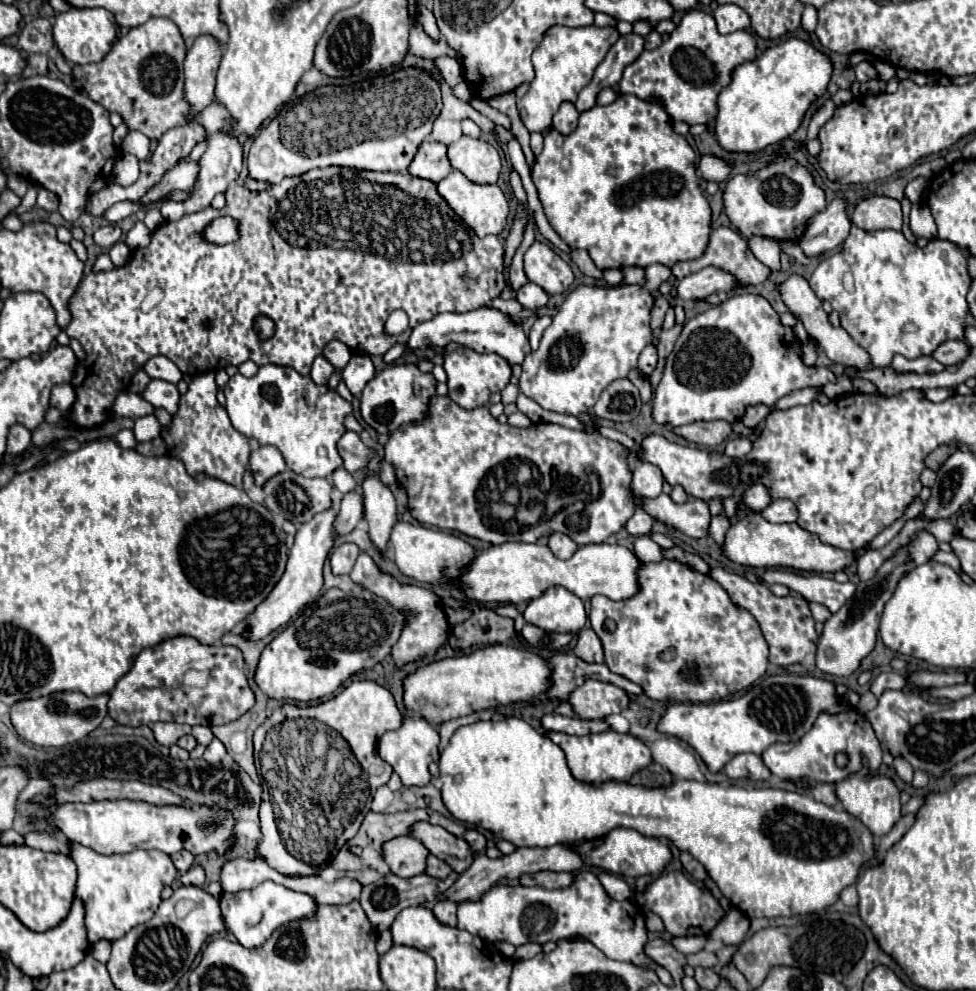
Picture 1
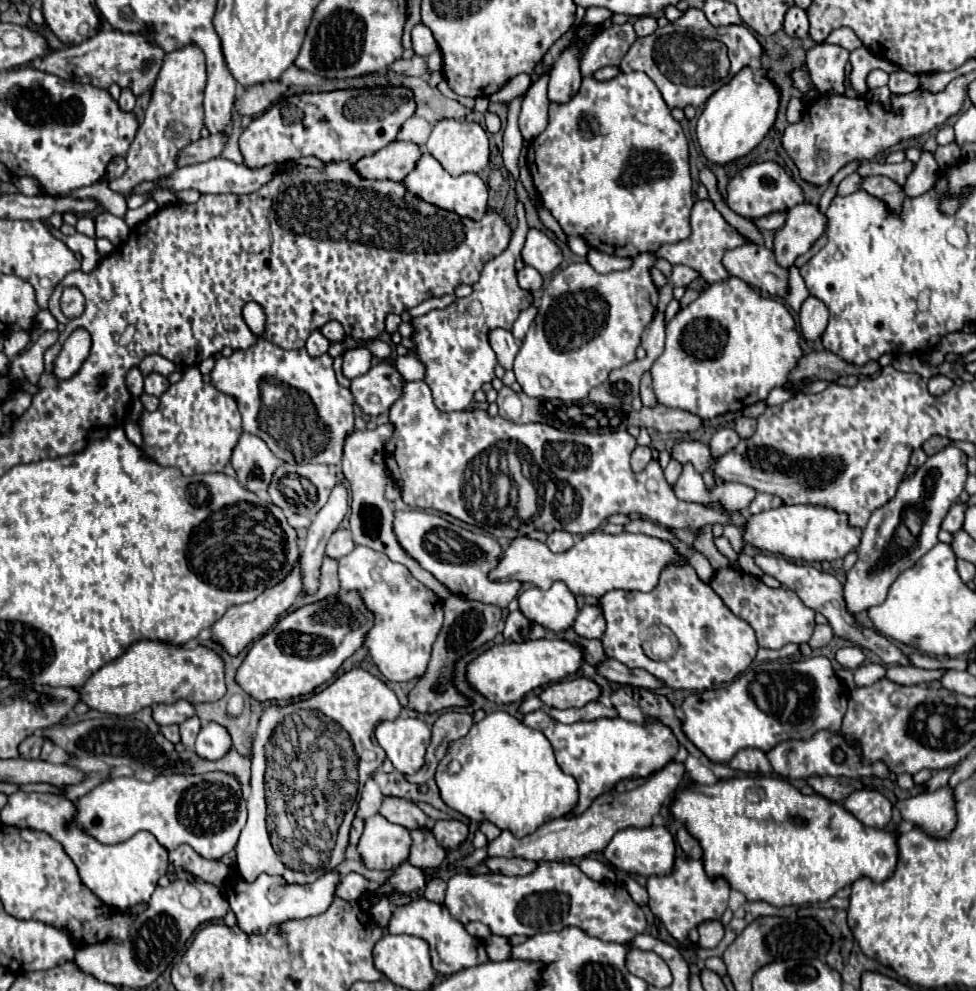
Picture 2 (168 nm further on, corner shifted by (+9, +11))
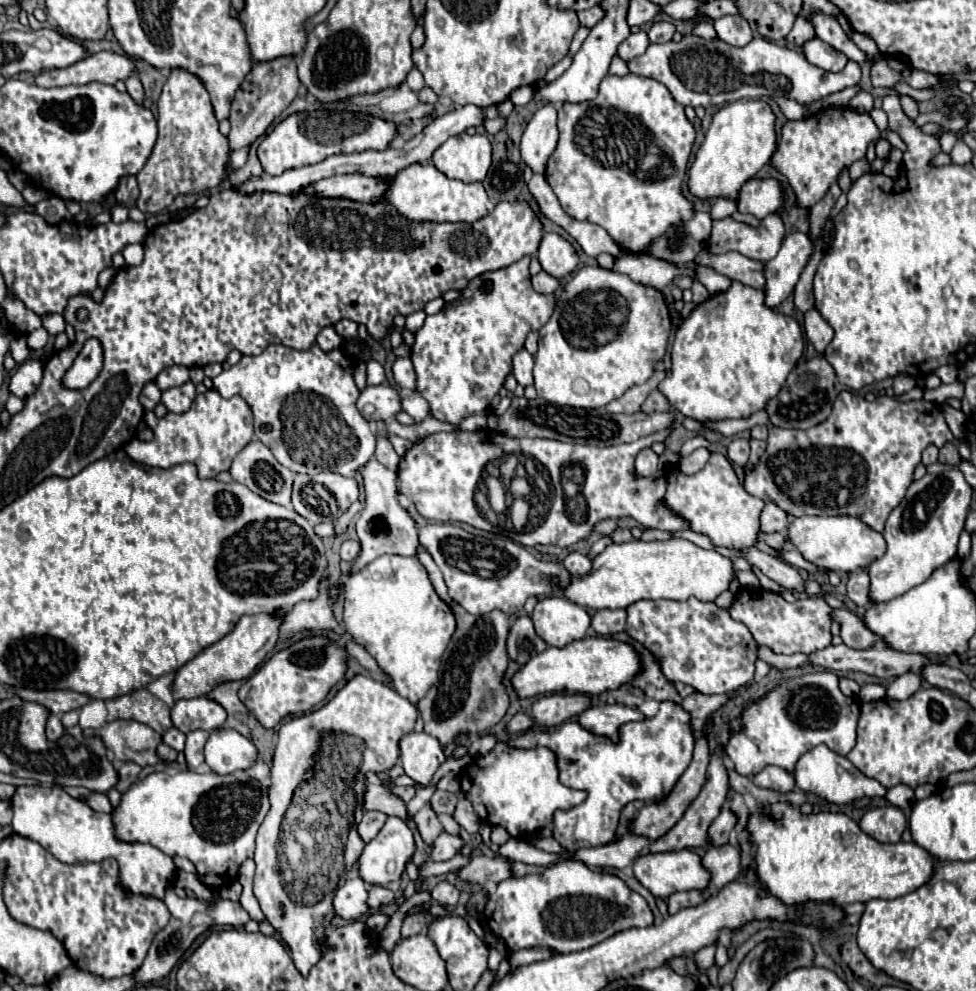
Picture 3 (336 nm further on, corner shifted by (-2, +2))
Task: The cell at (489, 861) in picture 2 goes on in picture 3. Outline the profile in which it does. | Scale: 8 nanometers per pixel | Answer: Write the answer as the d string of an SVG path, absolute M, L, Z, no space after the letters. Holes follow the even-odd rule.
M475 856L467 866L463 866L457 874L473 884L487 884L501 880L507 880L513 876L511 860L499 858L499 856Z

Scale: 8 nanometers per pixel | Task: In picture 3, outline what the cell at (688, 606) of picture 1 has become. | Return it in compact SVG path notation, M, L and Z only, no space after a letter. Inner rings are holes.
M689 598L685 602L675 600L639 600L627 608L627 630L635 642L643 644L653 658L659 662L663 676L669 682L683 682L693 686L701 694L729 694L753 680L755 662L757 662L757 642L751 638L751 632L741 622L735 622L729 616L729 610L719 608L715 602L699 602Z

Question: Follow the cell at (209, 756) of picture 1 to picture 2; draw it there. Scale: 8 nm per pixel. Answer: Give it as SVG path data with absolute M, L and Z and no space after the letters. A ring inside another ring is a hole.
M206 723L196 737L196 753L202 759L218 761L232 749L232 739L226 727L218 723Z

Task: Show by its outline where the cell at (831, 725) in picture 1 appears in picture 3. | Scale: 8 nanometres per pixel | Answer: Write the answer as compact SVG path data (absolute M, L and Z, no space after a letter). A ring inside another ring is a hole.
M817 746L817 748L809 750L807 754L803 754L799 758L799 762L795 764L793 778L795 778L797 788L801 788L805 792L813 792L833 804L847 804L847 802L863 798L863 796L885 796L887 794L885 786L881 786L877 780L865 778L845 756L835 754L827 746Z

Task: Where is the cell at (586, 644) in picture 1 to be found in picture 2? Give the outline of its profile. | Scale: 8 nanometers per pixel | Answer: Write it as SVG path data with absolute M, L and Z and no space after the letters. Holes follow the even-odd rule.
M588 601L576 617L574 631L586 639L600 639L604 629L606 629L606 621L604 621L600 605L596 601Z

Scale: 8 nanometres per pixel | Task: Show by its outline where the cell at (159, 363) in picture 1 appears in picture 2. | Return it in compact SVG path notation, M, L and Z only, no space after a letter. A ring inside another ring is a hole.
M148 355L142 363L140 363L140 371L144 375L150 375L150 373L160 373L164 377L168 377L172 371L176 369L176 365L160 355Z

